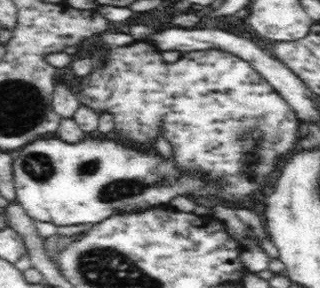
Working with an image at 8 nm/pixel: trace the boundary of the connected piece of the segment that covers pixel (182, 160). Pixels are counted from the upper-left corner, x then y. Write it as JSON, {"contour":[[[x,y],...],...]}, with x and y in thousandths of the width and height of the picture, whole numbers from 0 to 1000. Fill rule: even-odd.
{"contour":[[[428,142],[428,149],[391,156],[391,163],[353,163],[347,170],[347,212],[334,212],[334,226],[303,233],[297,247],[259,267],[259,281],[241,295],[241,326],[234,330],[250,365],[291,378],[309,399],[325,392],[353,399],[356,458],[384,490],[481,514],[475,507],[488,497],[494,472],[509,472],[547,524],[547,573],[559,573],[559,587],[634,587],[634,601],[659,601],[659,615],[684,615],[684,628],[697,628],[697,656],[672,656],[672,642],[659,642],[659,656],[647,656],[653,677],[684,677],[691,691],[709,691],[709,698],[778,698],[791,684],[809,684],[809,698],[816,698],[853,639],[847,615],[866,608],[869,573],[881,569],[881,559],[894,556],[894,545],[909,528],[934,517],[928,507],[934,490],[934,476],[928,476],[934,420],[928,420],[931,399],[922,399],[897,372],[897,351],[884,351],[884,337],[791,233],[775,212],[759,212],[759,205],[747,205],[747,198],[734,198],[722,184],[684,177],[684,170],[597,177],[597,184],[578,184],[553,219],[516,219],[503,205],[503,184],[484,184],[484,170],[472,170],[459,149]]]}

